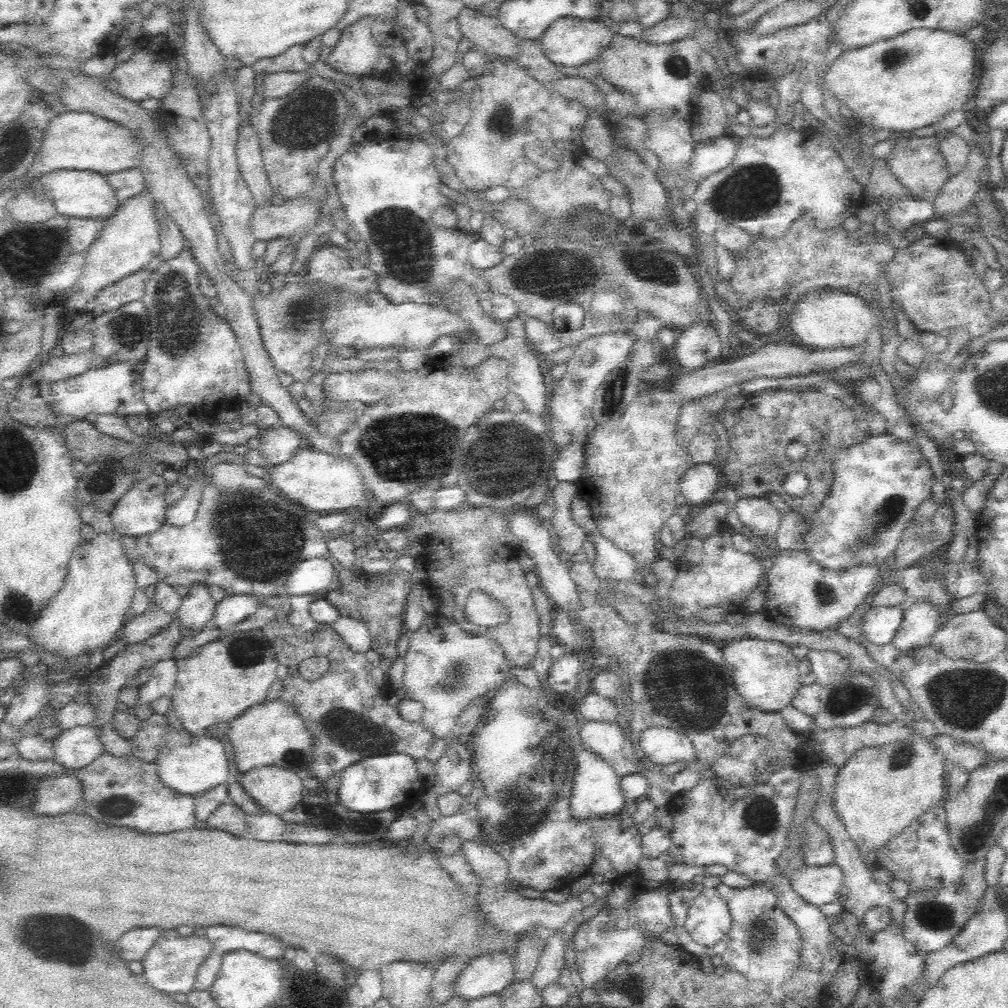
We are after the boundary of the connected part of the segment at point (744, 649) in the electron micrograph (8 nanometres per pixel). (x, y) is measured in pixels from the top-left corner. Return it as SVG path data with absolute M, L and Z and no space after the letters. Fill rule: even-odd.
M752 637L730 641L722 648L722 661L730 668L738 695L756 710L780 713L803 686L801 662L784 643Z

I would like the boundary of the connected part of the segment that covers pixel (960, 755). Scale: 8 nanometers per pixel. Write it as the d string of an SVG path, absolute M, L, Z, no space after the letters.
M948 734L936 735L932 737L932 741L946 757L946 762L944 762L946 773L954 765L962 766L970 773L986 764L986 753L984 750L978 749L976 745L970 745L970 743L960 741L960 739Z

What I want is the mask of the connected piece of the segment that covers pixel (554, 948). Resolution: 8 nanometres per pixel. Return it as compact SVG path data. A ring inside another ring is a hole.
M555 932L552 935L545 935L546 944L538 957L536 970L530 978L530 982L536 990L544 990L550 984L556 984L565 968L565 947L564 935Z

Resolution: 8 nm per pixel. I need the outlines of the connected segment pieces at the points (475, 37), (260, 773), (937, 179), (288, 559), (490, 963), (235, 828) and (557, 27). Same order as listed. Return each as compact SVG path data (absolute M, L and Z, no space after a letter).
M465 6L459 12L457 21L459 22L459 29L461 30L462 36L473 42L474 49L479 50L488 58L509 57L516 59L518 54L520 54L521 38L518 38L512 31L504 28L495 13L486 14L482 10L471 9Z
M262 766L243 773L239 781L261 810L281 816L296 808L305 793L297 772L277 766Z
M932 136L926 138L908 138L896 142L890 156L885 159L892 174L895 174L897 181L918 200L929 200L932 202L940 192L944 183L951 177L946 170L946 159L939 149L938 141Z
M225 450L223 452L218 452L218 454L214 454L214 456L206 457L206 464L204 464L203 473L206 475L204 478L204 488L201 494L201 503L197 508L196 516L192 522L185 524L184 526L174 526L168 524L168 521L156 530L156 532L152 532L151 534L144 534L144 536L136 537L136 551L134 558L139 559L141 562L153 568L154 571L157 572L160 581L167 582L170 586L186 586L192 587L194 584L204 584L204 585L216 585L222 587L226 590L226 594L262 594L262 596L274 596L274 594L278 594L278 596L282 596L282 594L286 594L285 590L285 582L287 581L288 575L291 573L291 570L303 560L310 560L311 558L325 558L332 563L334 576L332 579L332 586L330 586L330 590L336 590L341 584L339 578L339 570L341 569L341 564L332 558L330 552L327 548L327 542L324 540L324 536L322 536L322 532L318 532L318 527L314 526L314 524L308 524L302 516L298 516L296 512L296 508L294 508L294 504L292 502L288 502L288 500L282 500L281 495L276 496L278 494L274 489L270 486L259 491L258 489L242 489L242 488L227 488L222 489L222 487L216 487L214 483L212 483L212 470L219 466L220 464L234 464L234 460L232 460L232 456L235 454L233 450Z
M494 952L471 958L468 964L457 974L452 985L453 996L464 1000L474 1000L500 994L512 983L512 954Z
M228 798L223 800L205 820L210 829L228 831L237 837L246 835L246 814Z
M562 17L552 22L538 39L544 55L559 67L580 67L598 60L600 54L610 46L616 32L604 25L602 19L581 20L574 17Z

